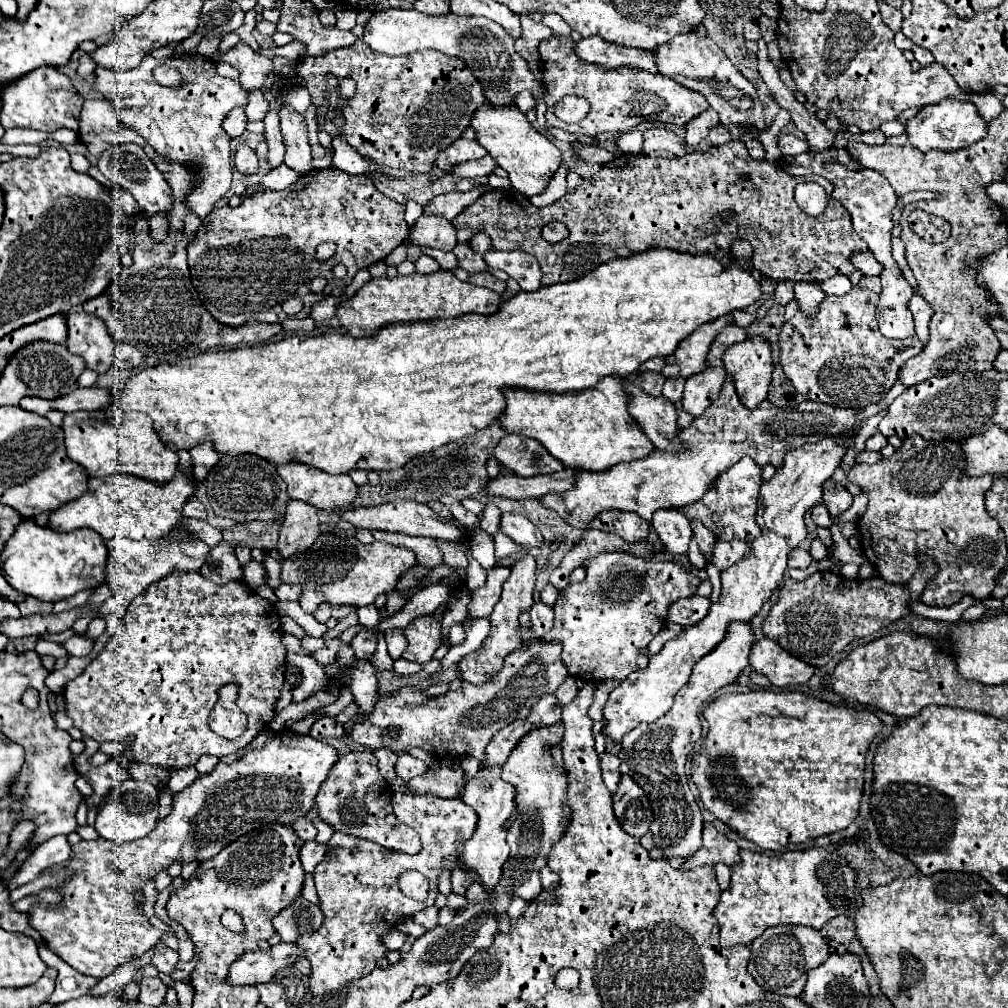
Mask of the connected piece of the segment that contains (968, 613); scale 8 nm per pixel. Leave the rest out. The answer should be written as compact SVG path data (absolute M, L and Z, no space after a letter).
M978 601L975 605L967 608L963 613L963 620L970 621L970 620L977 620L983 616L984 612L987 608L981 601Z

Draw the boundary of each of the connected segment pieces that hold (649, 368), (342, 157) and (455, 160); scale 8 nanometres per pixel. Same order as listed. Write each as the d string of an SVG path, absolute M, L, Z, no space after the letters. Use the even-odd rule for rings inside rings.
M652 358L652 360L646 360L644 364L640 364L636 374L642 374L642 372L662 372L662 368L664 368L664 360L662 358Z
M336 136L332 140L332 146L334 146L332 158L334 168L342 168L348 174L376 174L376 166L364 160L342 136Z
M460 138L456 142L452 142L444 152L438 154L436 158L436 166L442 170L442 172L450 172L452 166L456 164L462 164L466 160L476 160L476 158L484 158L488 152L476 142L476 140L466 140L466 138Z

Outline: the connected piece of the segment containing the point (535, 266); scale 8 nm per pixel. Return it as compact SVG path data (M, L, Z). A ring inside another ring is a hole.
M490 250L484 254L484 260L490 268L500 268L510 278L514 278L522 292L536 292L542 286L540 284L542 272L538 260L522 250L514 250L514 252Z

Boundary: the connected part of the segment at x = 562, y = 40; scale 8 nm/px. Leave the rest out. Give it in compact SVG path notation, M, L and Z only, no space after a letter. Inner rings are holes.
M552 36L540 42L544 102L548 106L546 120L550 126L568 132L596 136L608 130L628 132L642 122L672 122L682 126L692 118L696 118L700 112L710 108L710 104L706 102L706 98L702 98L700 92L692 92L690 88L676 84L672 78L666 78L662 74L650 74L644 70L632 70L632 68L608 70L578 58L578 54L574 54L574 46L576 42L572 40L572 36ZM568 94L582 96L590 104L590 112L586 120L582 120L580 124L566 124L558 120L552 112L554 104Z

